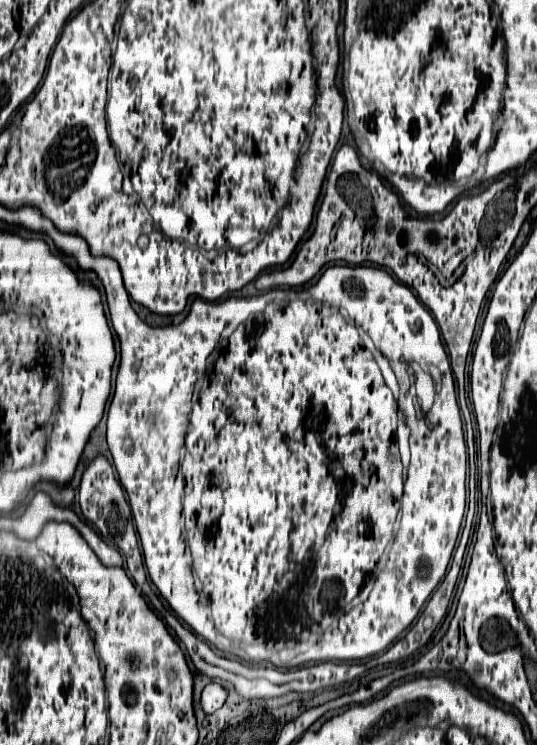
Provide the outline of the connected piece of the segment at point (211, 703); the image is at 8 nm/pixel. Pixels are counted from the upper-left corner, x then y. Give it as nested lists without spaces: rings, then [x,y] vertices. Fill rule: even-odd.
[[[208,683],[202,691],[202,709],[204,713],[214,713],[216,709],[220,709],[224,703],[226,703],[226,697],[228,697],[228,689],[220,683]]]

